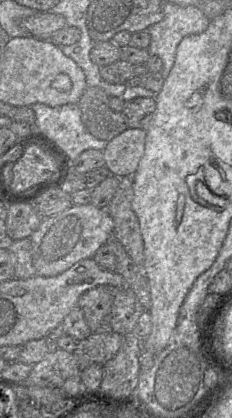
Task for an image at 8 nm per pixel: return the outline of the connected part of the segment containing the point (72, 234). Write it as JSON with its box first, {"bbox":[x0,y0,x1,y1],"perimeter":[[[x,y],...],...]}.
{"bbox":[30,203,114,276],"perimeter":[[[91,203],[72,205],[57,215],[42,218],[38,229],[30,236],[36,275],[56,276],[78,261],[92,258],[113,235],[114,222],[107,209],[97,208]]]}

